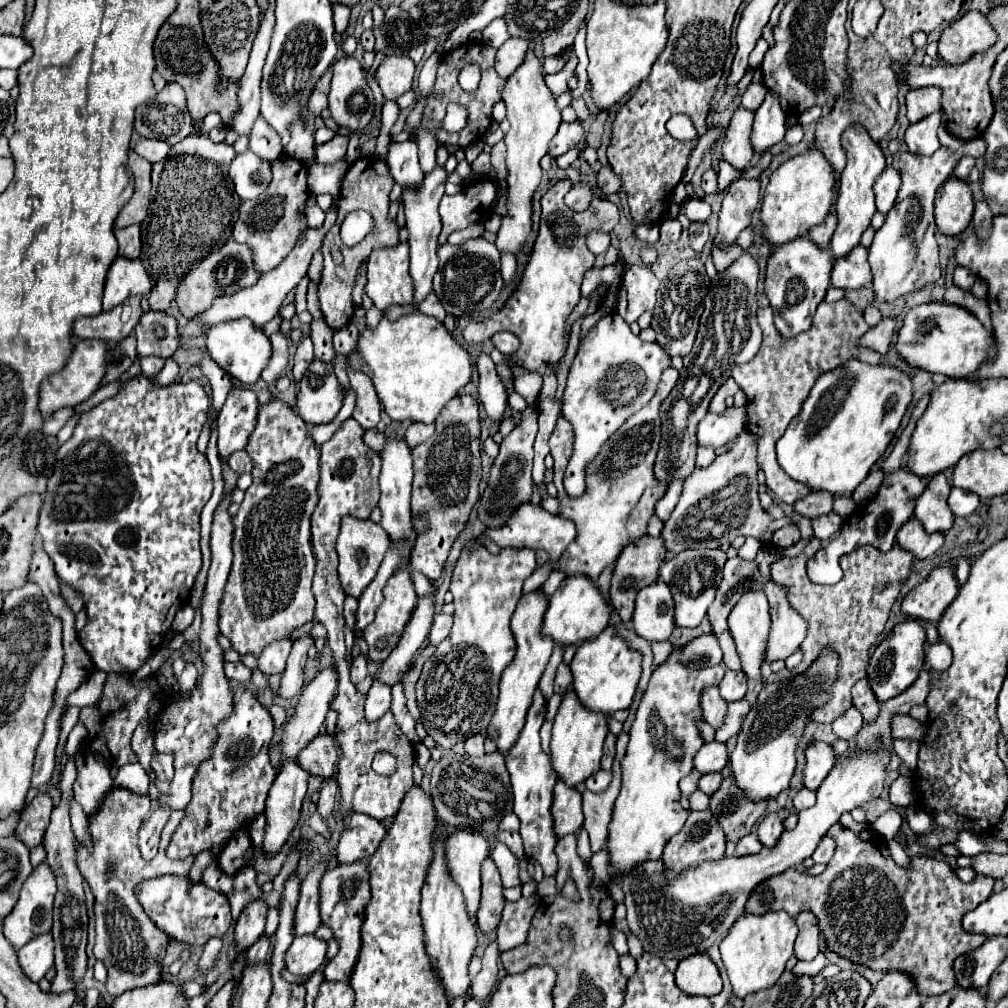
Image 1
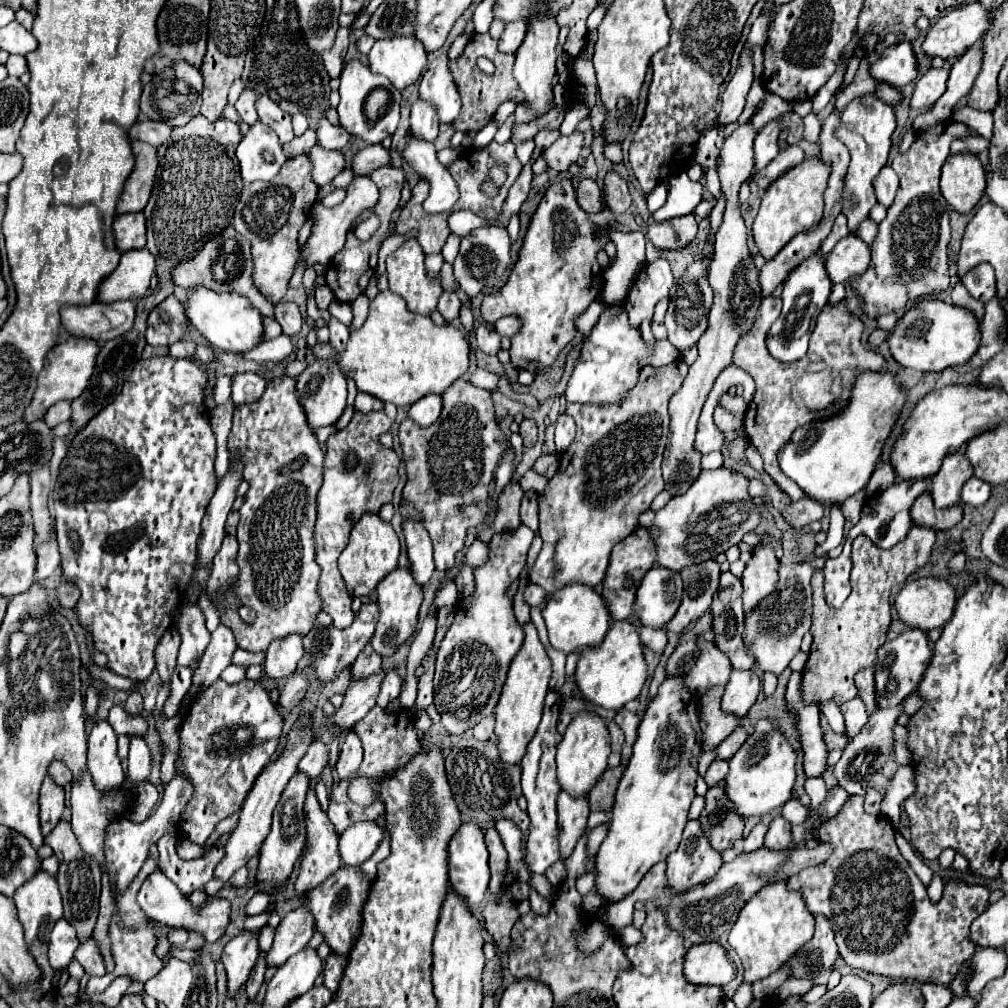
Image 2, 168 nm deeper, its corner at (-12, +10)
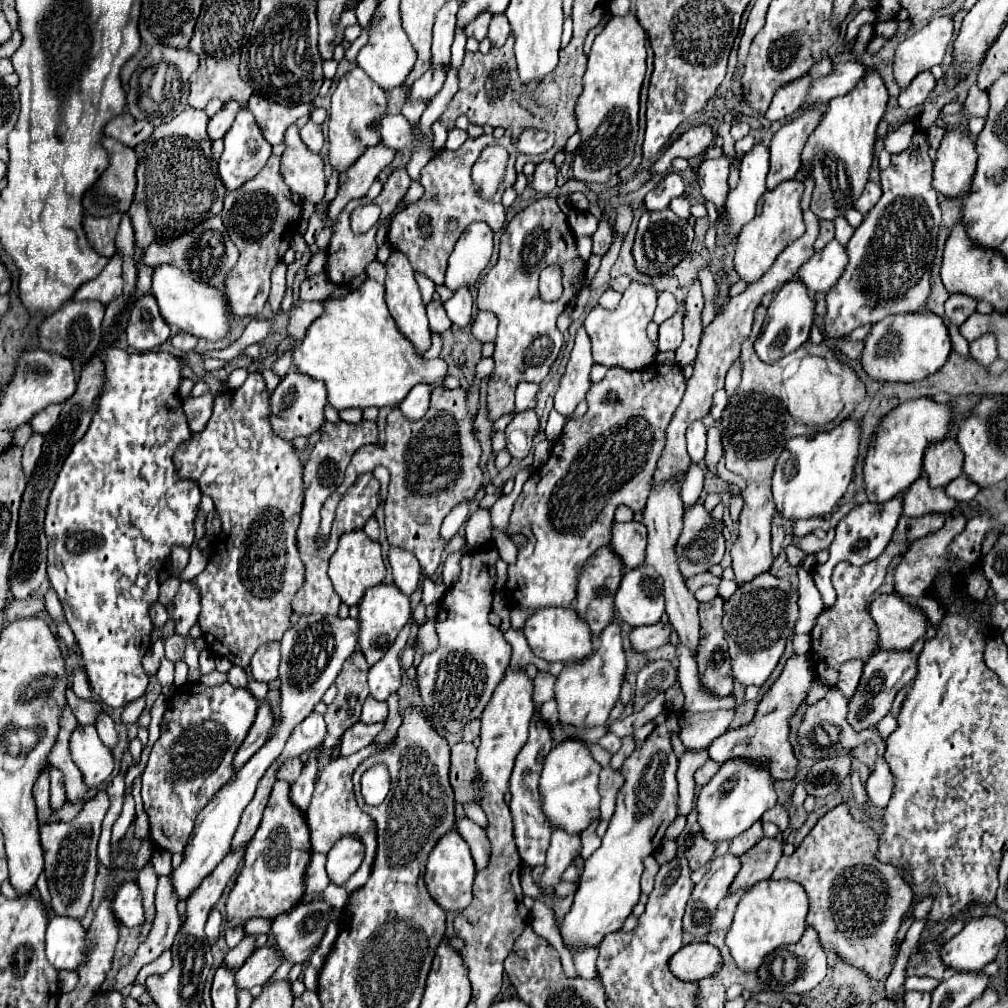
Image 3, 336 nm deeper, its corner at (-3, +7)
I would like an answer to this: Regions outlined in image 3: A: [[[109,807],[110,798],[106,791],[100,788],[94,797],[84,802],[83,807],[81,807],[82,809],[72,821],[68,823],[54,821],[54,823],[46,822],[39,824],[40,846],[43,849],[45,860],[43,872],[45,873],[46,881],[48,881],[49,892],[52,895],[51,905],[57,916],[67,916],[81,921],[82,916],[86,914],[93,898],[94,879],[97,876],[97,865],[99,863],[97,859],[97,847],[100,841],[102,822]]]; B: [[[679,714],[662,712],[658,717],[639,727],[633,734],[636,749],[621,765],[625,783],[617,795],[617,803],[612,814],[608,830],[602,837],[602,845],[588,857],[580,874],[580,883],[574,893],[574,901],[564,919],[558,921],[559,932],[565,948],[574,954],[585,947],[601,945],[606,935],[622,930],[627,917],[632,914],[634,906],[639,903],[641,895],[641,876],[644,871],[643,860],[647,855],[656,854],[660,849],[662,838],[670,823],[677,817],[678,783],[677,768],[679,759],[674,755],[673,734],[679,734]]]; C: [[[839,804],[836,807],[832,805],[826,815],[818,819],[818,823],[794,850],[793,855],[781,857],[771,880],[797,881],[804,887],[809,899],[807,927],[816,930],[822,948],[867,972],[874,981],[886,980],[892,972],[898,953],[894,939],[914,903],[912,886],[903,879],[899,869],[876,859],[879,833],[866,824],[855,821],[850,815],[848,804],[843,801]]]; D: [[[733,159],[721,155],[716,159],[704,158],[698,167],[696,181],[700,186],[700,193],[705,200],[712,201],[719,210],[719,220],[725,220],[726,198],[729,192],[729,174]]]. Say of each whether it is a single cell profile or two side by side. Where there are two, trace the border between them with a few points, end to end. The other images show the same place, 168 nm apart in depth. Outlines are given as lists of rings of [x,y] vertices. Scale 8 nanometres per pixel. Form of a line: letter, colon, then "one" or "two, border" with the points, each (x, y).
A: one
B: one
C: one
D: one

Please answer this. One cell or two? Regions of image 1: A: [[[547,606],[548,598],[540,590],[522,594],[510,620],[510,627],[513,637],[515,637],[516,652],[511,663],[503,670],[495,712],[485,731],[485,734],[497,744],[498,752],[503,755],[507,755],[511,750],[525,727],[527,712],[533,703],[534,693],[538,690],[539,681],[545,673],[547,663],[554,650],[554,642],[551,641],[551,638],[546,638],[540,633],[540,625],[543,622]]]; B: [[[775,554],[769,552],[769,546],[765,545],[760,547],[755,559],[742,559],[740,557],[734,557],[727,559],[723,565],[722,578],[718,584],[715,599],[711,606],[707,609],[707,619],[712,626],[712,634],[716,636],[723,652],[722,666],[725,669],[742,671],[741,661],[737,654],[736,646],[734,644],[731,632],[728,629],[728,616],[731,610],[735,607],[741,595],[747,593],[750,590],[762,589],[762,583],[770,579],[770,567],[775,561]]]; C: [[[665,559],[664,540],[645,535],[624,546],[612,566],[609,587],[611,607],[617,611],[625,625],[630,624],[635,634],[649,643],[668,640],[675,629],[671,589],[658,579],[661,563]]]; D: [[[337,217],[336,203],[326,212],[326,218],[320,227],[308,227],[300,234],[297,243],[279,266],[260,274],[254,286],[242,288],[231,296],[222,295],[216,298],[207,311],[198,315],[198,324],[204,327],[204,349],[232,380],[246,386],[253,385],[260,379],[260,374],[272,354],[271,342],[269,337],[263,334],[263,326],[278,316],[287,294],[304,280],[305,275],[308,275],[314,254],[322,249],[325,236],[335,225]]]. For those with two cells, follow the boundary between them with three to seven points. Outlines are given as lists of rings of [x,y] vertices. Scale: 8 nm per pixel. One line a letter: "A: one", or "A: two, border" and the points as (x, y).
A: one
B: one
C: two, border (657, 580), (645, 585), (636, 594), (630, 624)
D: two, border (204, 327), (212, 322), (244, 316), (262, 329)

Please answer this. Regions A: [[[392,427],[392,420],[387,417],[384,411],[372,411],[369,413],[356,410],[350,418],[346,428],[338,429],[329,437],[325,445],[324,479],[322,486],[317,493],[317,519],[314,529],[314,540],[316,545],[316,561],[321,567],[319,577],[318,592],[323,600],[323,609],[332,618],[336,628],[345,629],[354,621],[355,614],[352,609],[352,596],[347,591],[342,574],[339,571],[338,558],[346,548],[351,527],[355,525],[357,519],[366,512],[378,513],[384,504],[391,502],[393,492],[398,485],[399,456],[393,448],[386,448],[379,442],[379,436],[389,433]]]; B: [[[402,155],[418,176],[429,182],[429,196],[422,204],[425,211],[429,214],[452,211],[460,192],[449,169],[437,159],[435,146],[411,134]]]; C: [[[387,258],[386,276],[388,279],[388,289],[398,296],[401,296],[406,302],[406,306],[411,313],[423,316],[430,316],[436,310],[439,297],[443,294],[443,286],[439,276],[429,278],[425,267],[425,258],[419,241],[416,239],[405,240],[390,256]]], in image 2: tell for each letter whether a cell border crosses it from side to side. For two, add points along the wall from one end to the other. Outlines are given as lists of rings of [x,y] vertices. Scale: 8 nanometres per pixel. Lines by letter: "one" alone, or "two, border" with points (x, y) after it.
A: one
B: one
C: one

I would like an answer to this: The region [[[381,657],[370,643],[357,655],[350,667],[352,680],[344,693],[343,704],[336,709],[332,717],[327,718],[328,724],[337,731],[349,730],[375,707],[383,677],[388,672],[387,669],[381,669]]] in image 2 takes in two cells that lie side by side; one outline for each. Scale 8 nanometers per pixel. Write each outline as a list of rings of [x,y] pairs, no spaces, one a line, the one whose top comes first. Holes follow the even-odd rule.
[[[370,643],[365,645],[363,651],[357,655],[354,664],[350,667],[350,674],[352,680],[360,678],[370,677],[376,672],[382,670],[382,661],[379,653],[375,652],[375,649],[371,647]]]
[[[387,669],[380,670],[370,677],[351,680],[344,693],[343,704],[332,717],[327,718],[328,724],[339,731],[349,730],[352,725],[359,723],[375,707],[386,672]]]

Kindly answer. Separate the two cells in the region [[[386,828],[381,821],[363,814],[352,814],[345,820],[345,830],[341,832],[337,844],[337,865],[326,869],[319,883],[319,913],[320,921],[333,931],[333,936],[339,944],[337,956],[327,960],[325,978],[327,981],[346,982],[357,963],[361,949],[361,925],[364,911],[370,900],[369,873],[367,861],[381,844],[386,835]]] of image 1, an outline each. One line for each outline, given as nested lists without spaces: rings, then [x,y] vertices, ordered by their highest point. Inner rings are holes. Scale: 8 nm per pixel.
[[[352,814],[345,820],[345,830],[341,832],[336,854],[337,863],[354,864],[368,861],[386,835],[381,821],[363,814]]]
[[[366,861],[354,864],[339,864],[335,868],[326,869],[319,883],[319,913],[320,921],[333,931],[333,936],[339,944],[337,956],[327,960],[325,978],[327,981],[346,982],[357,963],[361,949],[361,925],[364,911],[370,900],[369,873]]]

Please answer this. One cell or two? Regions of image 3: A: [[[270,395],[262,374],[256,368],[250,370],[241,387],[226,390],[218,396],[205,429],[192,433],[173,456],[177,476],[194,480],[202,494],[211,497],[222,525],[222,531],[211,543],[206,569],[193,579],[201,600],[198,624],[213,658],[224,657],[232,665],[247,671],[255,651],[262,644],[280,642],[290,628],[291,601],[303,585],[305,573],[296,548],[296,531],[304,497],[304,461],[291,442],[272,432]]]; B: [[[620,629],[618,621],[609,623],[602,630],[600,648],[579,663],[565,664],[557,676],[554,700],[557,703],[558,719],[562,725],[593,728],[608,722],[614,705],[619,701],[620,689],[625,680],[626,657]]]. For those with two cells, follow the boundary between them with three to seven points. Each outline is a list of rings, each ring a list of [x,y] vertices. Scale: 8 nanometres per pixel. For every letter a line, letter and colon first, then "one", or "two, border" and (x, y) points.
A: one
B: one

